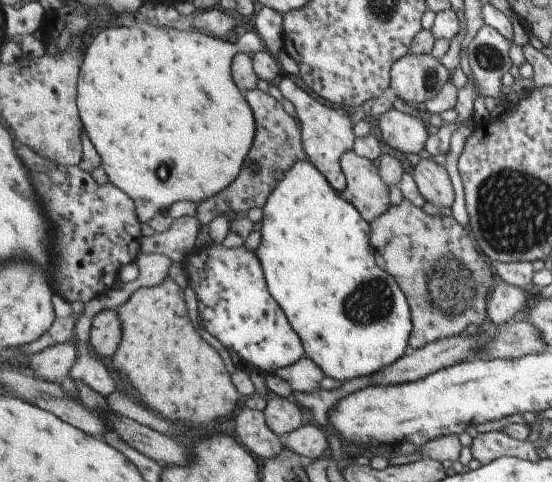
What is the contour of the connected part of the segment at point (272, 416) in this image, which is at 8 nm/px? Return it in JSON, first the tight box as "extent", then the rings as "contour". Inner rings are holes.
{"extent":[264,395,305,438],"contour":[[[270,395],[264,413],[269,428],[282,438],[305,424],[305,414],[303,414],[301,406],[290,396]]]}

